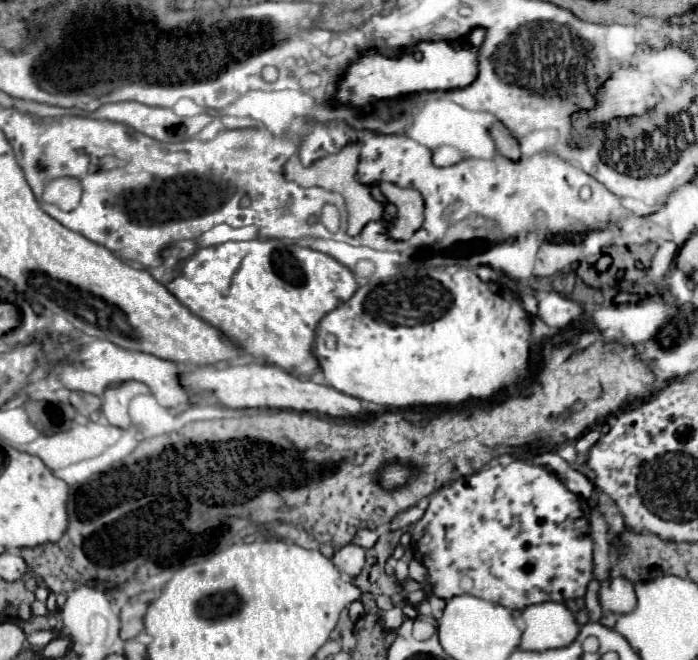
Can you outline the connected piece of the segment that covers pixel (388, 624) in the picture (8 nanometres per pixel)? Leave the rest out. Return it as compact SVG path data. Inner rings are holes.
M393 607L387 613L383 613L383 629L385 629L385 633L395 631L397 627L401 627L403 619L405 619L405 615L401 613L401 607Z

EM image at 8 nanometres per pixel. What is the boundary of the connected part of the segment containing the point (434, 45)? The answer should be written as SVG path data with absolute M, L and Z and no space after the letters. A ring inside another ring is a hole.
M475 29L471 33L471 47L453 47L445 41L417 43L411 49L405 49L401 57L383 57L375 49L363 53L355 63L351 63L345 75L339 79L337 87L337 103L349 103L353 107L361 107L361 111L369 111L371 103L379 99L393 99L415 91L447 91L455 87L467 87L477 77L477 49L483 41L483 29ZM415 51L421 59L415 57Z

